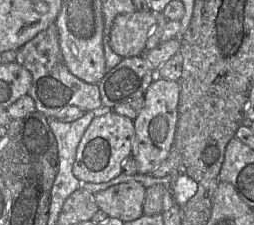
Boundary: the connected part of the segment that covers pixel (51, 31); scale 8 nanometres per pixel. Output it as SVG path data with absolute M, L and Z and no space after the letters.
M55 23L38 33L16 52L16 62L32 74L32 84L28 95L33 98L36 110L46 117L56 116L71 106L79 107L84 111L95 110L102 106L98 85L79 79L67 68L60 49L59 32Z

